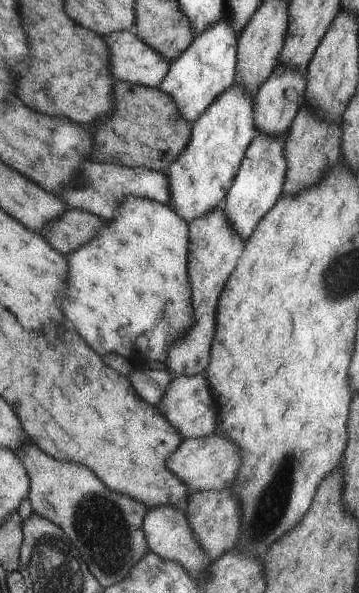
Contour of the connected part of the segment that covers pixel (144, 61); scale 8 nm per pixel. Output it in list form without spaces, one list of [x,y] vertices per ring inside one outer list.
[[[132,30],[110,32],[101,38],[104,38],[108,48],[108,71],[113,80],[158,88],[159,81],[166,75],[171,61],[145,44]]]

